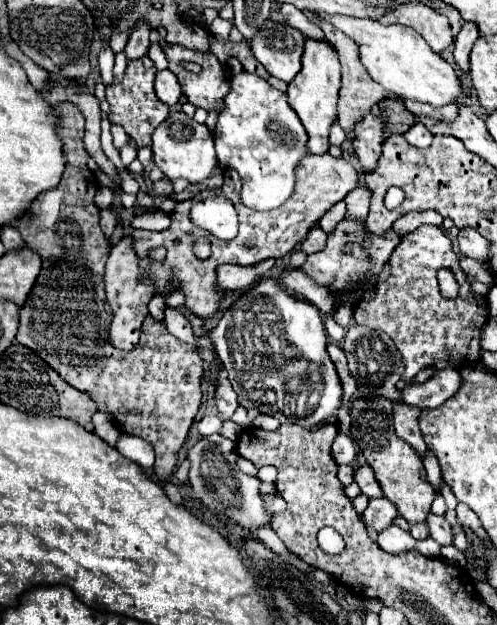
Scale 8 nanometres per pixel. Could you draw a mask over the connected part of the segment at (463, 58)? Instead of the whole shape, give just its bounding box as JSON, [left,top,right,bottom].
[455,22,479,74]

